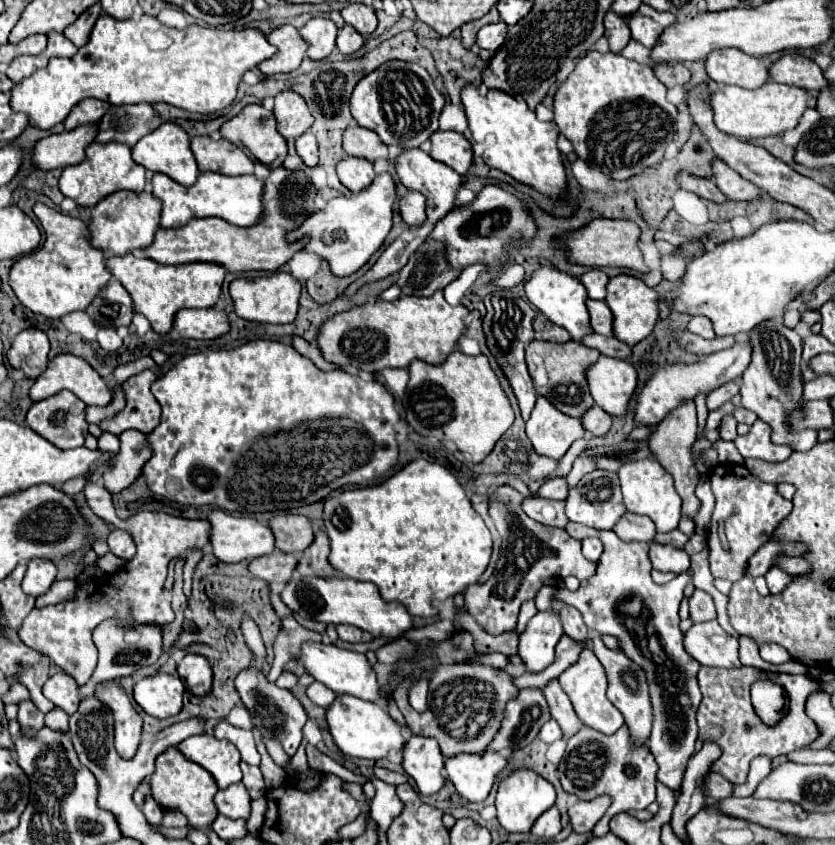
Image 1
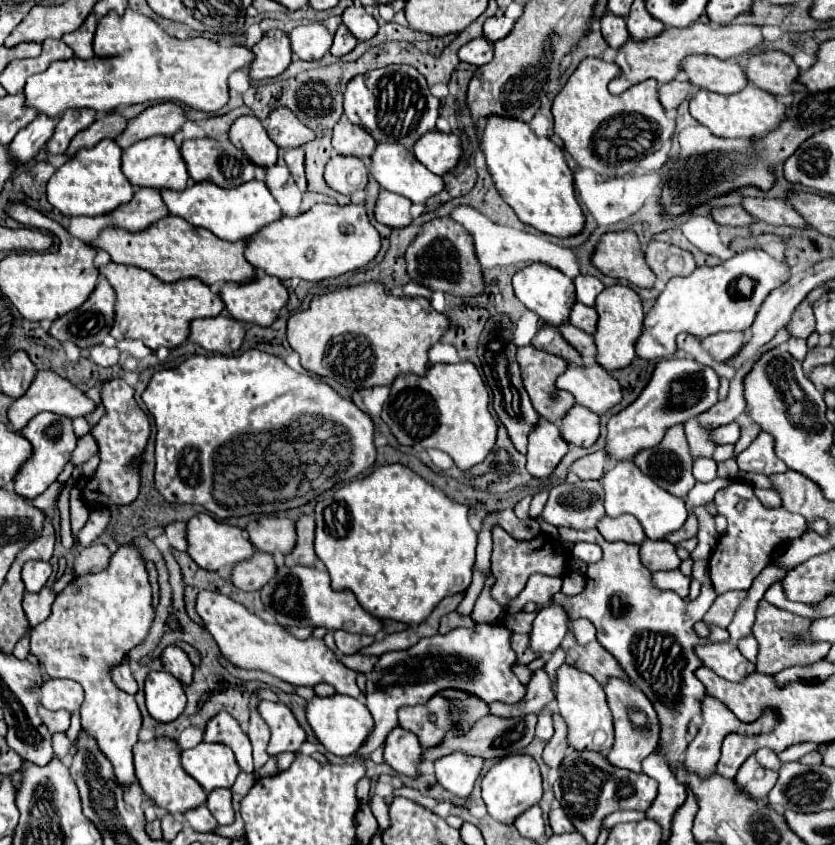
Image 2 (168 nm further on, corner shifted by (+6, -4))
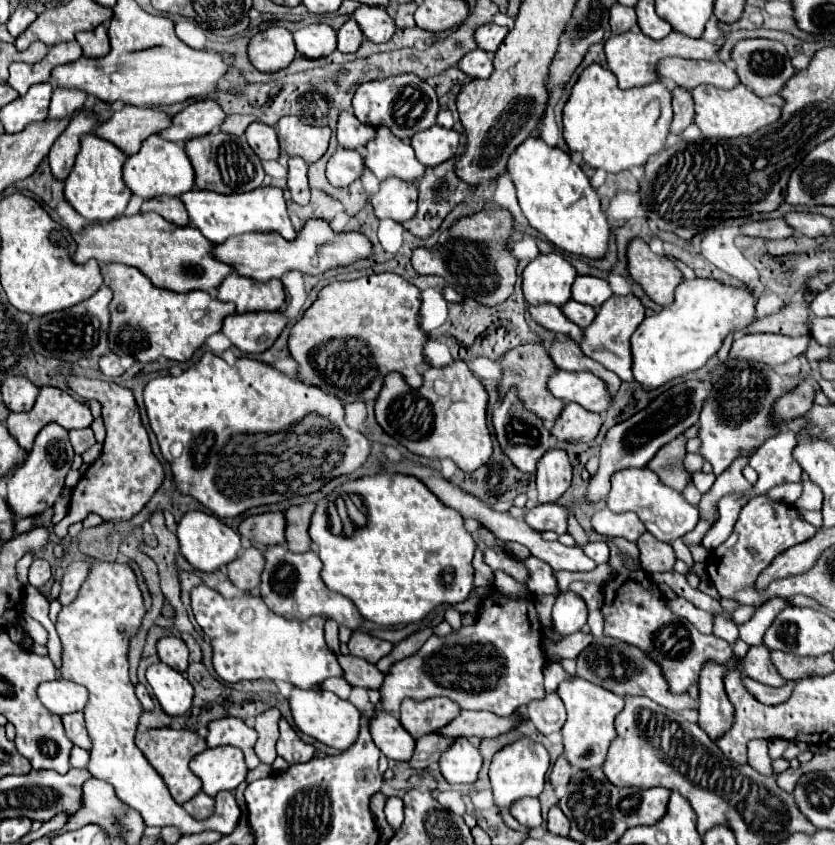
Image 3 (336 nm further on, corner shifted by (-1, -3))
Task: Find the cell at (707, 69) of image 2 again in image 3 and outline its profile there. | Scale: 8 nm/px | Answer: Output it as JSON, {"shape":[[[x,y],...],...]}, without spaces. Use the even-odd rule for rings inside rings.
{"shape":[[[666,57],[656,67],[658,79],[672,79],[678,87],[692,91],[702,85],[716,85],[722,89],[730,89],[738,85],[738,75],[732,67],[718,59],[710,61],[692,61],[682,57]]]}

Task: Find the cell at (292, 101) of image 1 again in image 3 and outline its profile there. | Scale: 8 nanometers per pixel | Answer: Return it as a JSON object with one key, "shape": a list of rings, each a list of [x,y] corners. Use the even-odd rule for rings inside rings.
{"shape":[[[282,117],[276,131],[280,149],[290,157],[302,157],[308,165],[316,163],[328,149],[330,129],[326,127],[312,127],[296,117]]]}

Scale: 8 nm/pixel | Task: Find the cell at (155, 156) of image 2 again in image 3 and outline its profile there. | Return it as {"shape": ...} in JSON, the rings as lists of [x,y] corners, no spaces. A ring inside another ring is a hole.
{"shape":[[[158,135],[150,137],[142,145],[136,155],[130,155],[124,163],[124,183],[132,191],[132,195],[140,195],[142,199],[152,199],[160,195],[180,197],[190,191],[194,185],[194,171],[190,159],[184,155],[184,147],[180,143],[170,143]]]}

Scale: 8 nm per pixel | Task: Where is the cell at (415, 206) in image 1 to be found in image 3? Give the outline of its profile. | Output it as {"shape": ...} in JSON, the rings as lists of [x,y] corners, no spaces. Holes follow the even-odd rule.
{"shape":[[[390,177],[380,183],[378,193],[370,195],[374,215],[378,219],[392,219],[396,223],[410,221],[418,207],[418,187],[416,183]]]}

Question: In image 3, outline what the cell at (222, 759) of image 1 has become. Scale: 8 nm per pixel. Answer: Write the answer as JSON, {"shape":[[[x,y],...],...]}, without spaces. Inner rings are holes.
{"shape":[[[236,747],[206,749],[190,761],[190,769],[200,777],[202,791],[210,797],[220,791],[234,791],[248,773],[244,755]]]}

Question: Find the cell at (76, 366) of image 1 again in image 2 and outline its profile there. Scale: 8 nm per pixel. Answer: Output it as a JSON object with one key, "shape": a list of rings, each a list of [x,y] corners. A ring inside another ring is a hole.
{"shape":[[[39,370],[35,380],[31,382],[29,390],[21,398],[17,398],[9,408],[9,420],[11,420],[13,430],[21,430],[35,414],[45,412],[45,410],[59,412],[69,418],[77,418],[77,416],[91,414],[95,410],[95,402],[83,390],[79,390],[71,380],[59,376],[55,370]]]}

